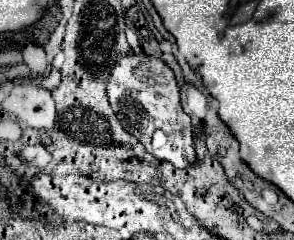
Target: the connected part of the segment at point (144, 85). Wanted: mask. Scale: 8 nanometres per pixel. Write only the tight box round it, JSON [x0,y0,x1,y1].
[108,55,198,169]

